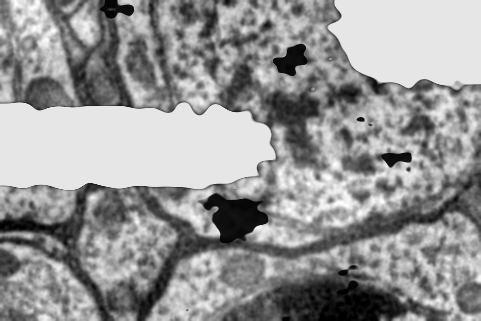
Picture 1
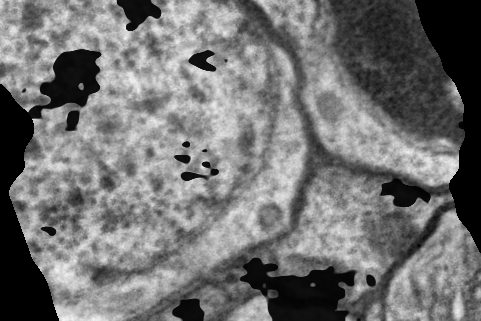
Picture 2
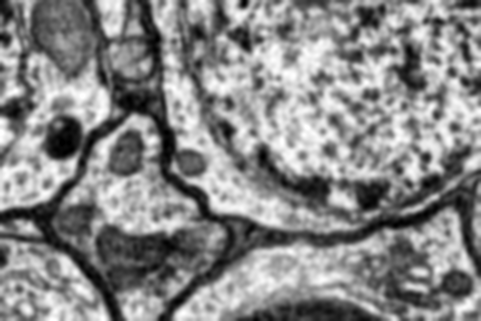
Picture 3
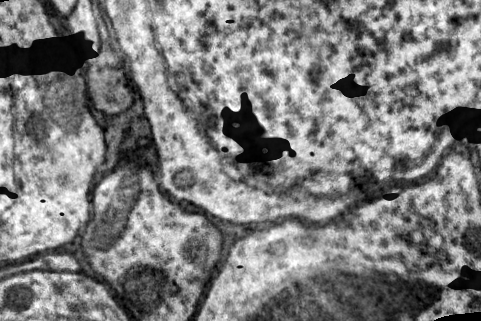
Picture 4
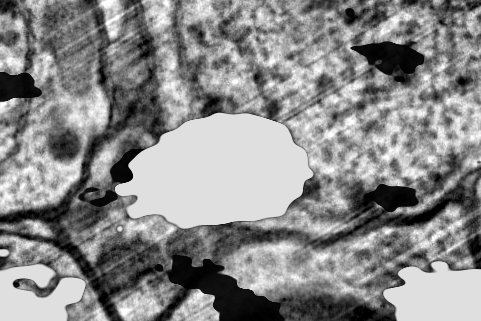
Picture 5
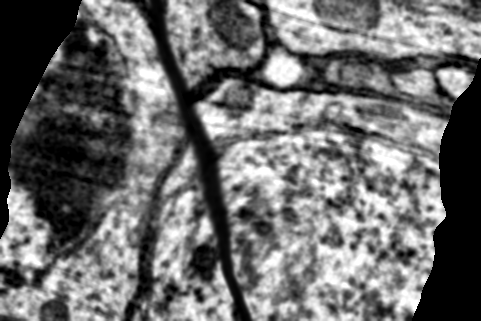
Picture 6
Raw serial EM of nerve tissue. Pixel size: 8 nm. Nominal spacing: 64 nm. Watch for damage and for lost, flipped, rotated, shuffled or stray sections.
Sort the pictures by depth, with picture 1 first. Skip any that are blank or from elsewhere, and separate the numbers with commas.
1, 6, 2, 4, 5, 3

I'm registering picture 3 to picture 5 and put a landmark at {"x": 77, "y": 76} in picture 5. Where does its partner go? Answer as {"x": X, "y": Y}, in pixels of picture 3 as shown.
{"x": 75, "y": 74}

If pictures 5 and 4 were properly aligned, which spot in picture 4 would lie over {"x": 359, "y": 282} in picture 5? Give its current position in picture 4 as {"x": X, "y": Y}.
{"x": 376, "y": 255}

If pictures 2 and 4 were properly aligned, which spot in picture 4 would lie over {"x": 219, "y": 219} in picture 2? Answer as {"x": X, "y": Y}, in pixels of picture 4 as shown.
{"x": 191, "y": 131}

